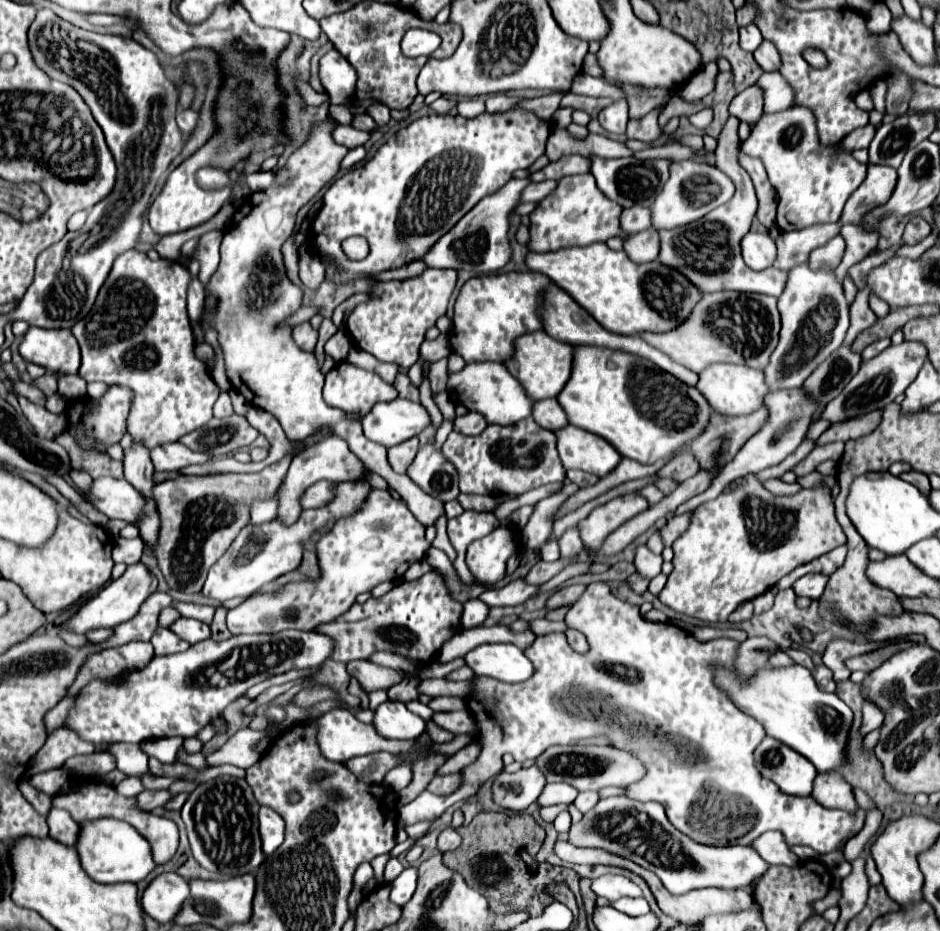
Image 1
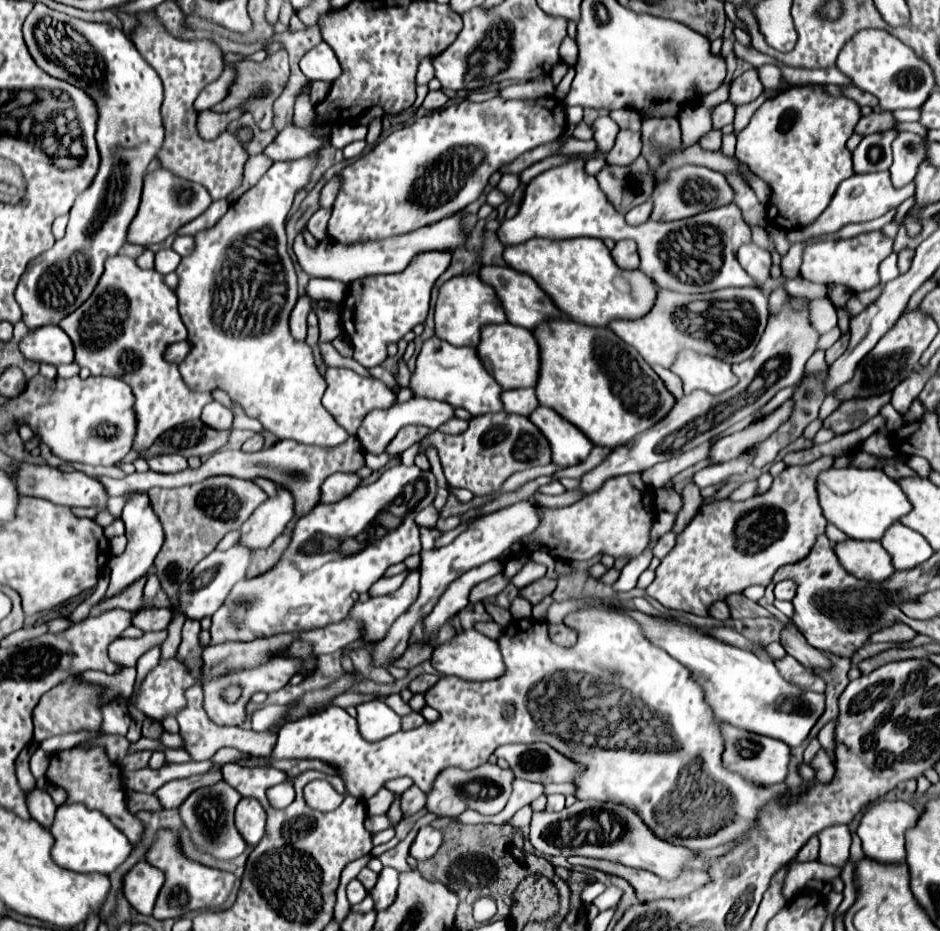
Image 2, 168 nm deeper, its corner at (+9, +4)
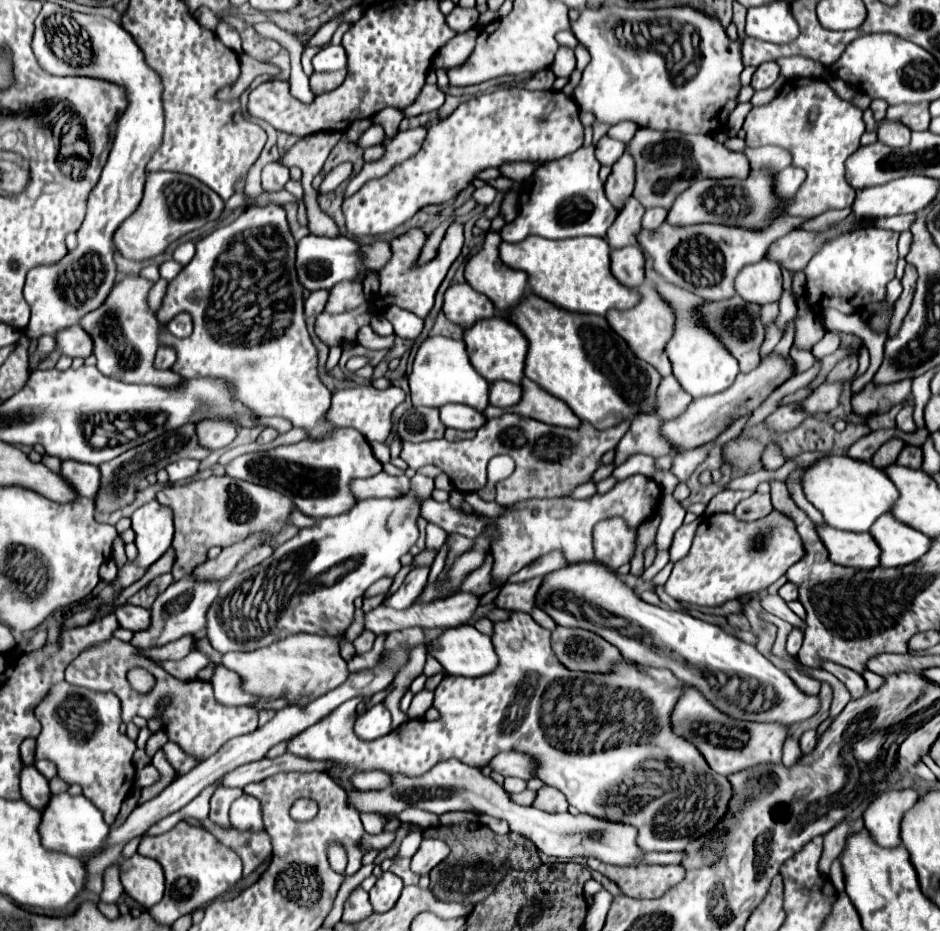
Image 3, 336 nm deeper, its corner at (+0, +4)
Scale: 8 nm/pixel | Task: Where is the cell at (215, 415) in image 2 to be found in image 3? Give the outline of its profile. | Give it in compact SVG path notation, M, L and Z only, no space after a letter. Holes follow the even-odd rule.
M204 420L196 424L196 436L202 448L220 450L236 438L236 426L230 420Z

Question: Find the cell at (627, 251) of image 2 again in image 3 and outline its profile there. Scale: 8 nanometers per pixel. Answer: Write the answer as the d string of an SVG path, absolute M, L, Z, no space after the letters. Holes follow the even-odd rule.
M636 246L610 252L610 270L620 284L636 290L644 282L644 256Z

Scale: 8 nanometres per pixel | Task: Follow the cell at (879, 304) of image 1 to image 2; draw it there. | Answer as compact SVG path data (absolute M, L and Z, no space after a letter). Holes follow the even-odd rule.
M867 232L867 234L859 234L855 238L845 238L845 240L811 242L803 250L801 274L807 280L817 282L817 284L841 282L841 284L851 286L855 292L863 292L863 290L871 290L879 282L877 266L891 252L893 252L893 240L881 232Z

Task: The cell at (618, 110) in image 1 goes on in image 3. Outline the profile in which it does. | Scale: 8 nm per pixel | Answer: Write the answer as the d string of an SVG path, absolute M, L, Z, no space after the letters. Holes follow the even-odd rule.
M604 136L596 144L596 158L602 166L612 166L624 154L624 148L626 148L624 142L618 142L618 140L612 140L612 138Z

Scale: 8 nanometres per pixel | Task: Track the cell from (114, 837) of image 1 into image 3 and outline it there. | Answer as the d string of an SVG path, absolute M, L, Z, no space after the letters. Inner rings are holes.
M68 792L52 794L44 812L40 814L42 816L40 816L38 828L40 828L40 840L44 848L64 852L76 858L98 852L110 832L110 826L104 824L102 812L84 796L70 796Z

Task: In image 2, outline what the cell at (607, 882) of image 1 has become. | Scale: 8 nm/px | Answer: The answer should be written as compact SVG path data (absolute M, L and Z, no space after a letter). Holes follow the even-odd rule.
M607 886L605 888L605 892L601 894L601 896L597 896L595 898L595 906L599 908L599 910L607 910L607 908L611 908L611 906L615 906L617 902L619 902L619 898L623 896L623 890L619 888L619 886Z

